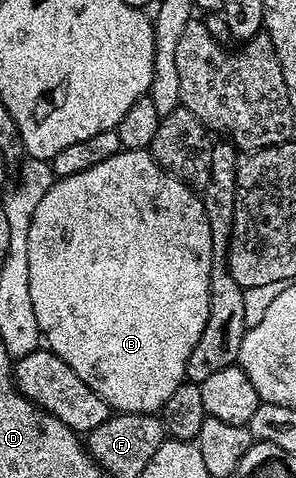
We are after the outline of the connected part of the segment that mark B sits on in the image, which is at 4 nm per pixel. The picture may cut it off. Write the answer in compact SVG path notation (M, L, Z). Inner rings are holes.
M123 150L81 174L55 179L40 206L36 206L36 214L32 214L32 226L28 226L28 290L32 290L32 307L36 310L36 322L45 347L68 362L68 366L72 366L72 370L76 370L76 374L80 374L80 378L84 378L84 382L92 386L92 390L96 390L115 413L157 413L168 398L172 398L176 386L184 383L188 358L192 358L192 350L196 350L196 342L200 342L200 334L204 334L208 322L211 274L212 230L206 225L201 195L167 174L146 150Z

